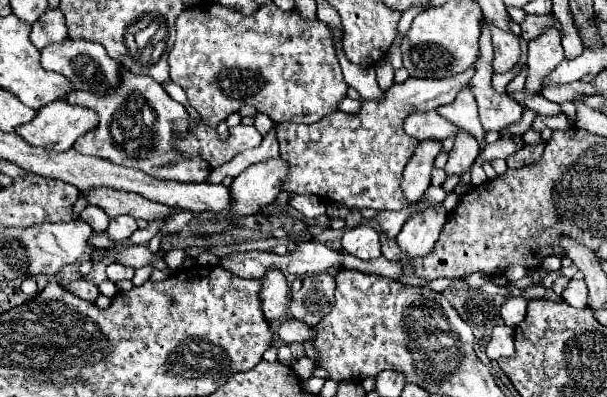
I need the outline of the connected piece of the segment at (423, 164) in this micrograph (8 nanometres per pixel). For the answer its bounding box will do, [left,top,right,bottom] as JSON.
[402,139,442,203]

